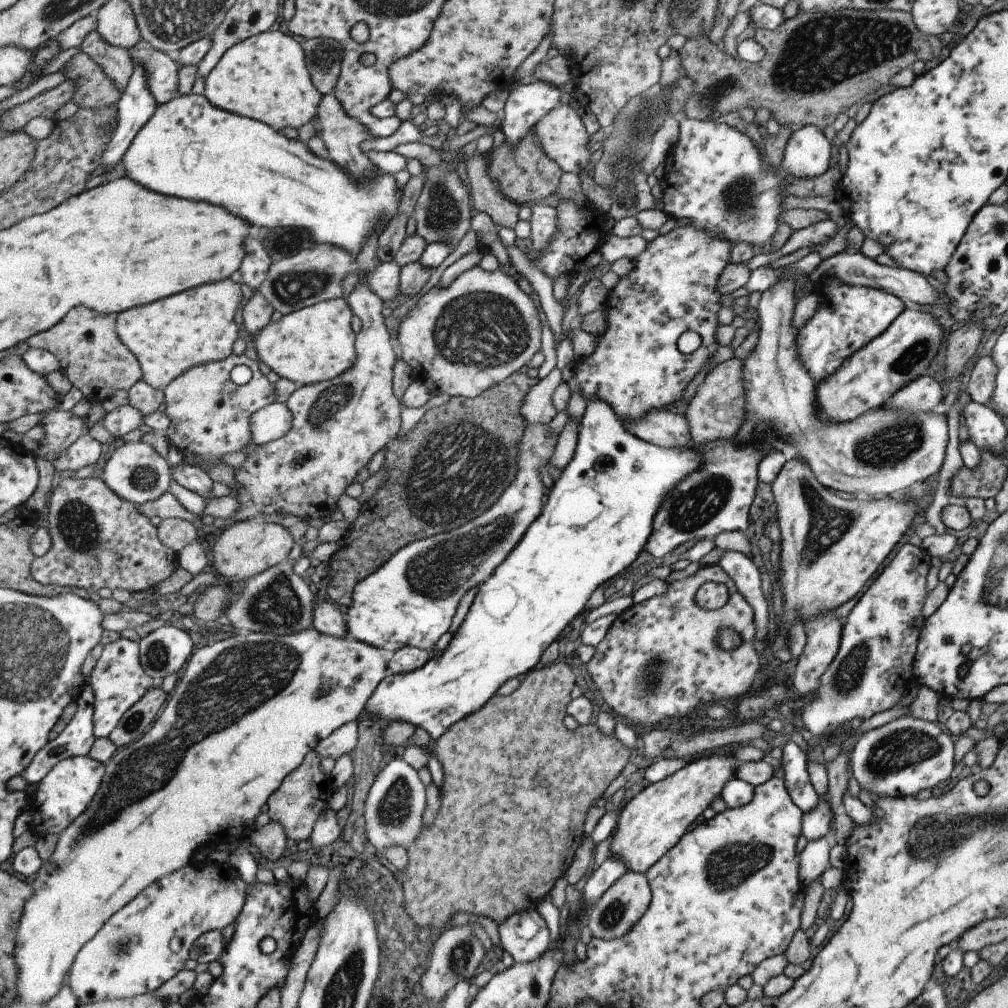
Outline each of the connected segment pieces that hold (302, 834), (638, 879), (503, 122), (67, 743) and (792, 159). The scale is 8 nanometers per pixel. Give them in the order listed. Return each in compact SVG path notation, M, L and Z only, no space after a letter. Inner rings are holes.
M314 750L307 752L299 766L287 774L287 778L283 778L279 788L266 800L268 805L266 813L270 821L281 823L286 832L286 838L291 838L296 842L308 838L313 822L328 808L328 798L334 789L330 777L319 770L319 760Z
M625 871L615 879L601 896L592 904L585 918L585 925L589 928L591 937L611 940L623 934L641 918L650 901L650 888L644 874Z
M539 79L509 91L500 119L500 131L509 147L516 147L534 124L559 104L559 92L557 85Z
M86 683L82 686L79 696L75 700L76 711L73 718L67 723L67 726L61 730L61 732L48 741L35 753L35 756L31 759L31 762L24 770L23 776L28 785L38 783L60 760L80 757L87 755L89 749L95 738L92 733L92 704L94 703L94 693L91 690L90 684Z
M803 125L796 129L784 146L784 156L778 167L771 167L780 175L792 174L789 180L818 177L828 168L830 142L822 131L813 125Z

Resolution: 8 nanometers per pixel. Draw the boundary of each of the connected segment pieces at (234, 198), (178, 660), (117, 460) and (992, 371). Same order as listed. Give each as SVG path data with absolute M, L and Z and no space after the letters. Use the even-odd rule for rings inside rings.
M180 95L169 99L165 104L158 105L152 117L139 129L135 134L127 150L122 154L120 162L125 167L126 177L129 177L135 182L139 182L141 186L145 184L149 190L155 192L163 192L169 196L179 196L179 198L187 198L187 200L205 200L211 204L219 204L223 208L227 208L231 214L239 216L247 222L251 222L253 226L263 226L263 228L277 228L277 226L297 226L297 228L309 228L315 244L329 243L339 248L345 249L357 256L360 253L360 248L364 242L377 231L382 231L388 220L395 214L397 205L402 195L402 192L395 192L394 178L389 173L379 174L373 181L365 181L365 184L357 184L350 180L350 177L344 173L338 166L335 166L331 161L318 158L311 154L305 143L289 140L286 137L280 136L277 131L274 131L263 124L262 122L242 117L229 111L213 106L203 95Z
M164 625L138 640L138 661L142 671L159 684L163 677L178 672L191 650L193 644L186 631Z
M141 441L121 442L118 447L111 450L111 456L106 460L98 477L124 501L140 505L167 492L172 476L166 459L162 458L152 447Z
M985 354L985 356L979 357L970 369L965 391L971 401L985 405L990 400L995 388L997 367L992 356Z

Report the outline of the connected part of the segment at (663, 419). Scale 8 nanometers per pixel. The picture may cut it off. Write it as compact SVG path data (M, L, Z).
M667 409L652 410L635 421L621 424L637 438L663 449L690 443L686 418Z

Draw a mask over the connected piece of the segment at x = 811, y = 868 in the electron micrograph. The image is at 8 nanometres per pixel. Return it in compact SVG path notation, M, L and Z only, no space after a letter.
M824 837L808 840L798 854L798 875L803 887L811 884L825 868L830 866L829 846L830 843Z

